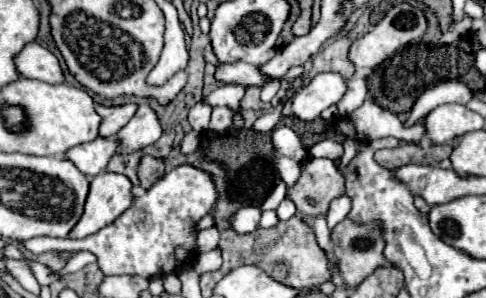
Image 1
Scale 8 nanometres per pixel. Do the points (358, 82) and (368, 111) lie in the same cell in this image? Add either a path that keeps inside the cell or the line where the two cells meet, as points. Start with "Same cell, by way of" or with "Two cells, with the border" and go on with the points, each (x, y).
Two cells, with the border (351, 116), (351, 114), (358, 107), (360, 107), (360, 105), (362, 105), (364, 99), (367, 97), (367, 94), (370, 91)

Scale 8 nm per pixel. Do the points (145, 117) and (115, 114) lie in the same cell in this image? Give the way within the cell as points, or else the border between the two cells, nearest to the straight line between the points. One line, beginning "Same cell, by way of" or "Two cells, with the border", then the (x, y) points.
Two cells, with the border (116, 136), (120, 132), (120, 129), (123, 129), (128, 124), (128, 121), (130, 121), (130, 119), (132, 119), (132, 117), (136, 114), (139, 105)

